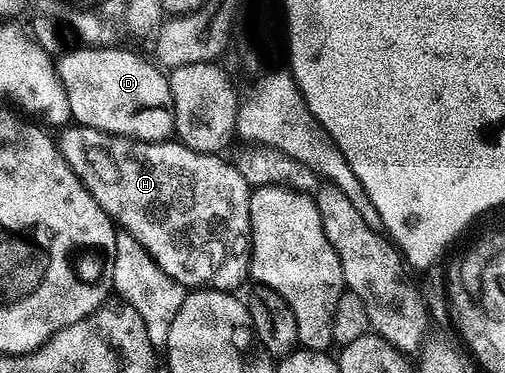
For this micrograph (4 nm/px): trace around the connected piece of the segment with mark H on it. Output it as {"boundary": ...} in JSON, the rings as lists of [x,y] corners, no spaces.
{"boundary":[[[68,125],[59,132],[58,146],[60,156],[74,169],[78,181],[102,205],[104,212],[111,217],[113,223],[121,232],[128,232],[133,235],[142,249],[161,267],[174,281],[178,282],[185,289],[205,289],[212,288],[216,291],[235,292],[236,286],[250,275],[250,248],[252,246],[252,226],[250,225],[250,197],[253,188],[249,187],[246,177],[242,177],[239,166],[235,162],[227,163],[220,159],[219,154],[203,155],[194,149],[190,149],[186,144],[179,141],[161,141],[151,143],[145,139],[132,139],[129,135],[112,135],[109,131],[99,131],[93,127],[81,127],[79,125]]]}

